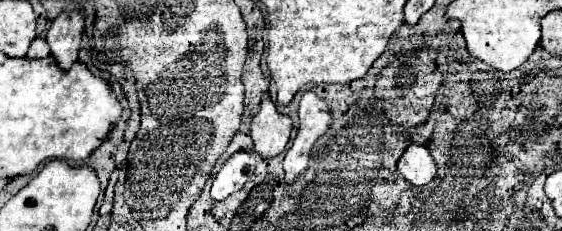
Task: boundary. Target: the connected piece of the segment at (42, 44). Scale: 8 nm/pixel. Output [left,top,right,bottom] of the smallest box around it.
[27,38,51,58]

